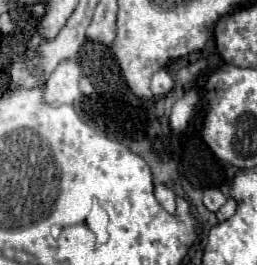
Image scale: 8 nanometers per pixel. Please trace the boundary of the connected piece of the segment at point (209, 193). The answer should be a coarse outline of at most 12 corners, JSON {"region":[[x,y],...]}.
{"region":[[217,188],[203,194],[207,210],[217,212],[225,204],[225,196]]}

